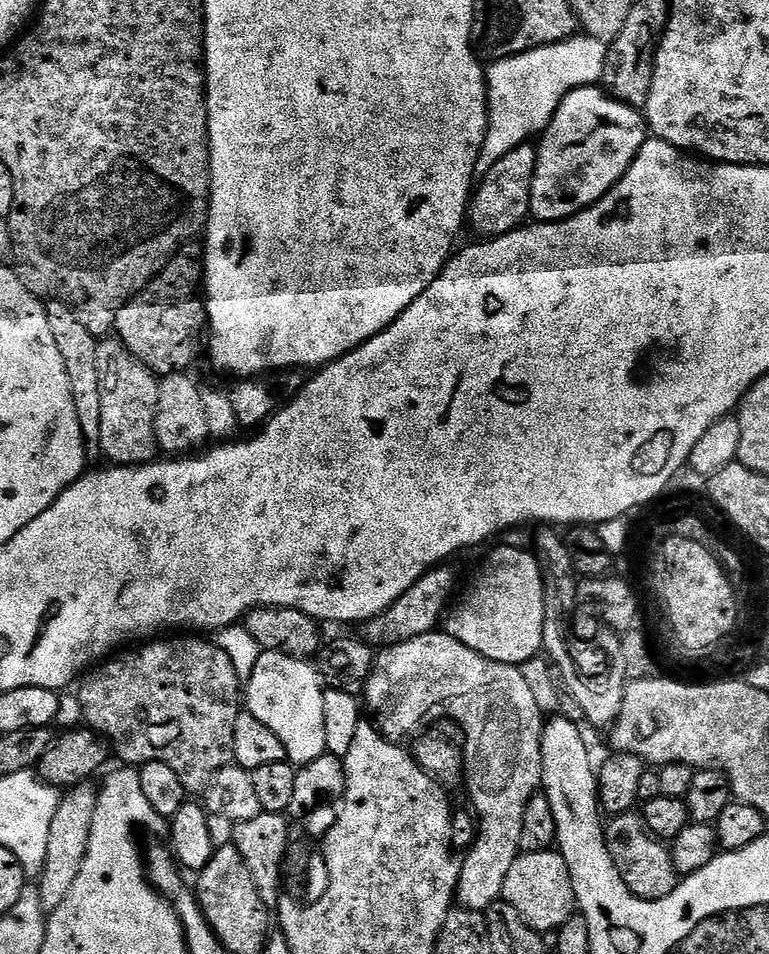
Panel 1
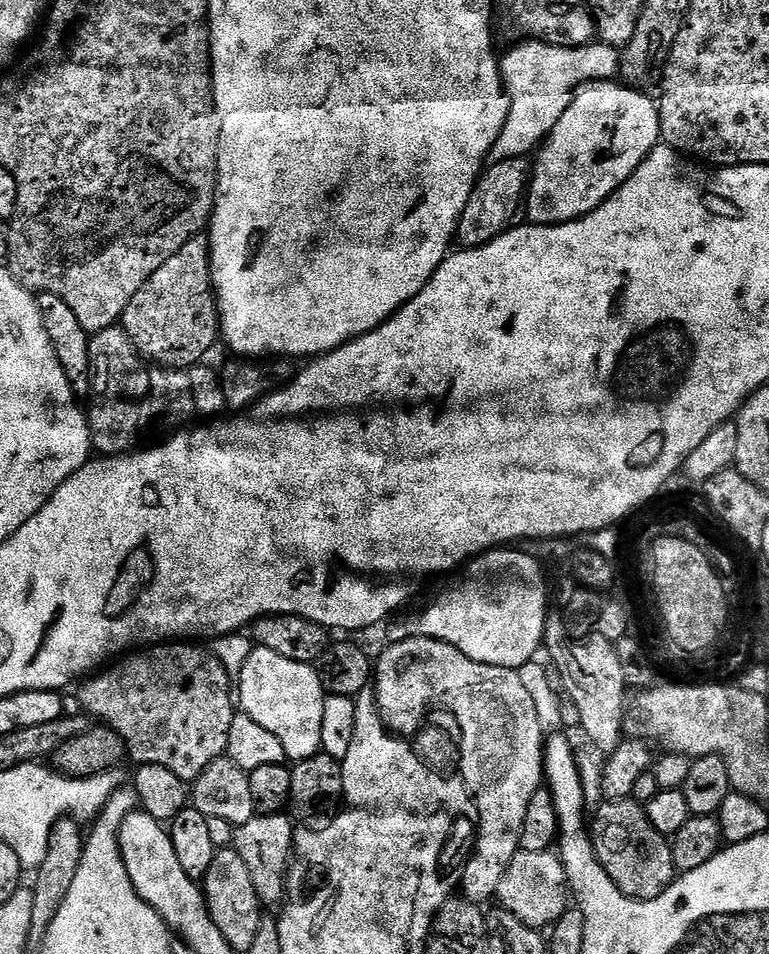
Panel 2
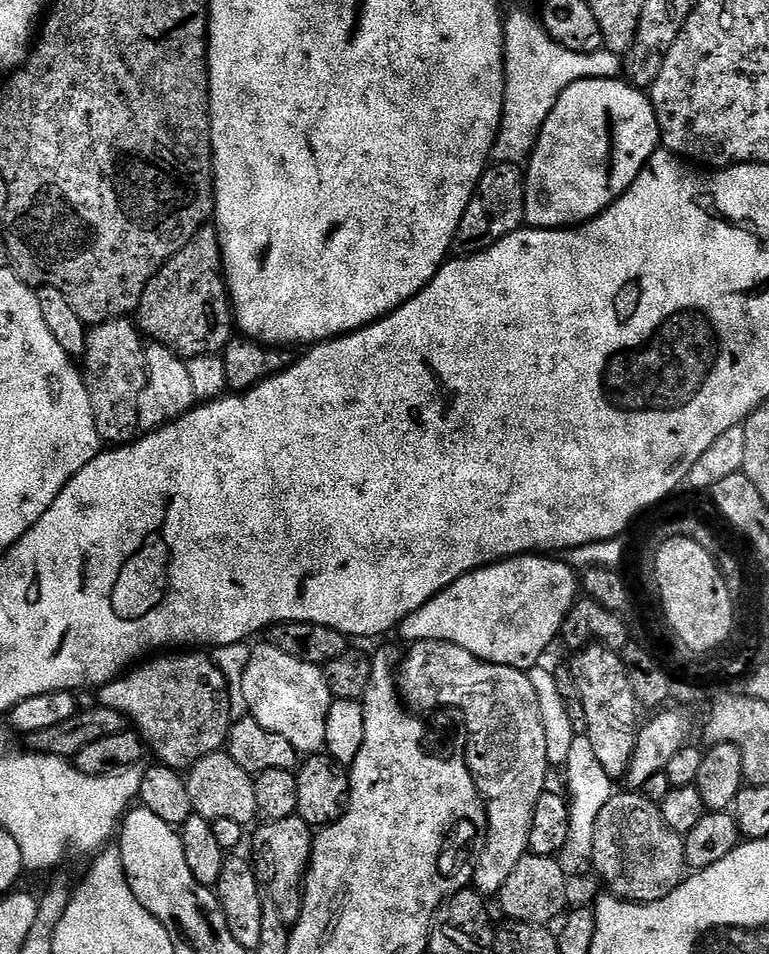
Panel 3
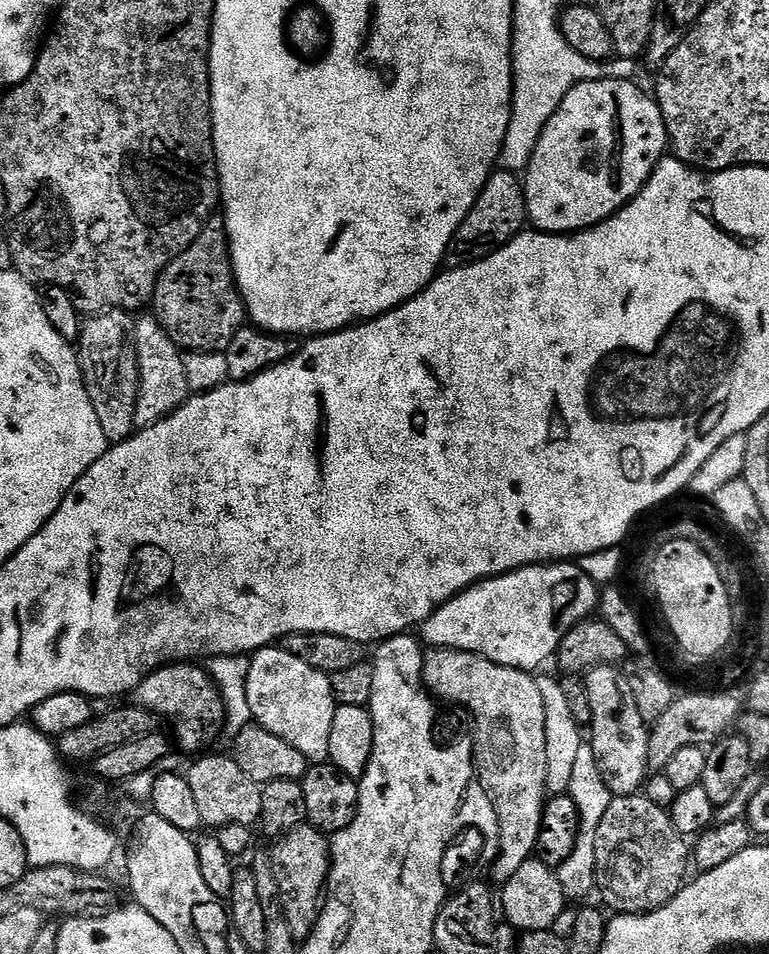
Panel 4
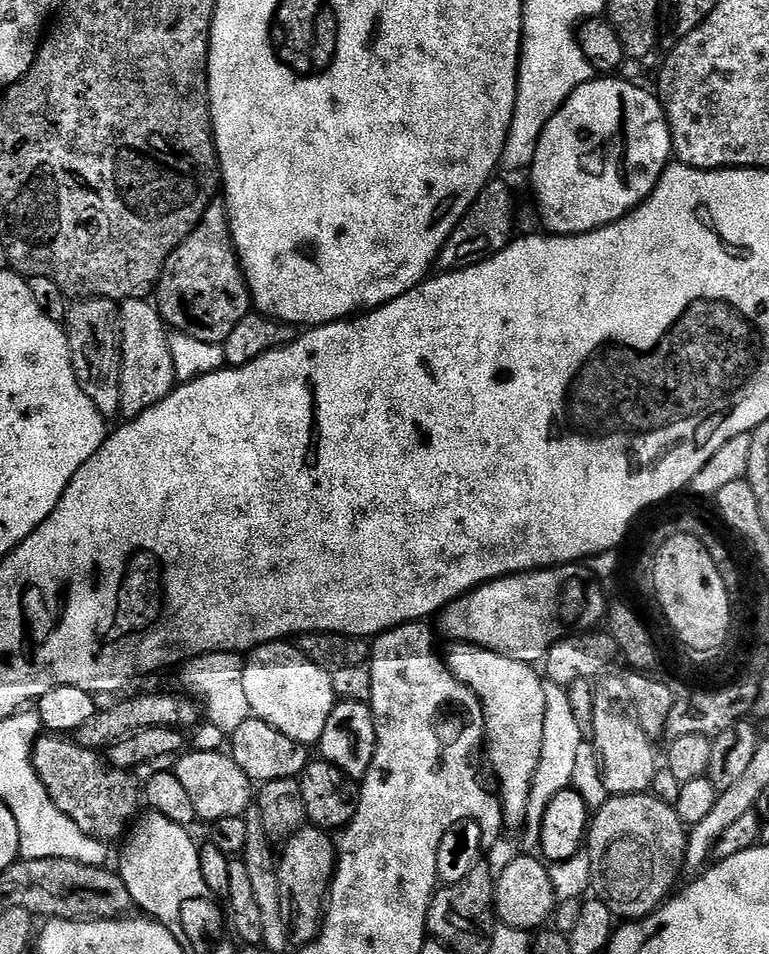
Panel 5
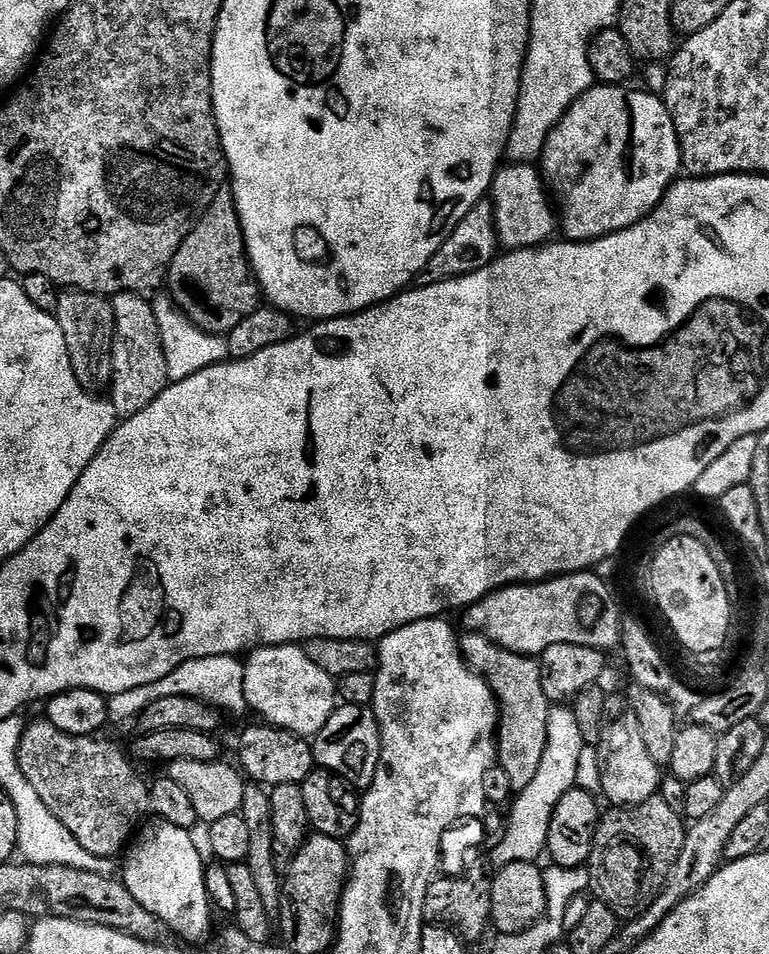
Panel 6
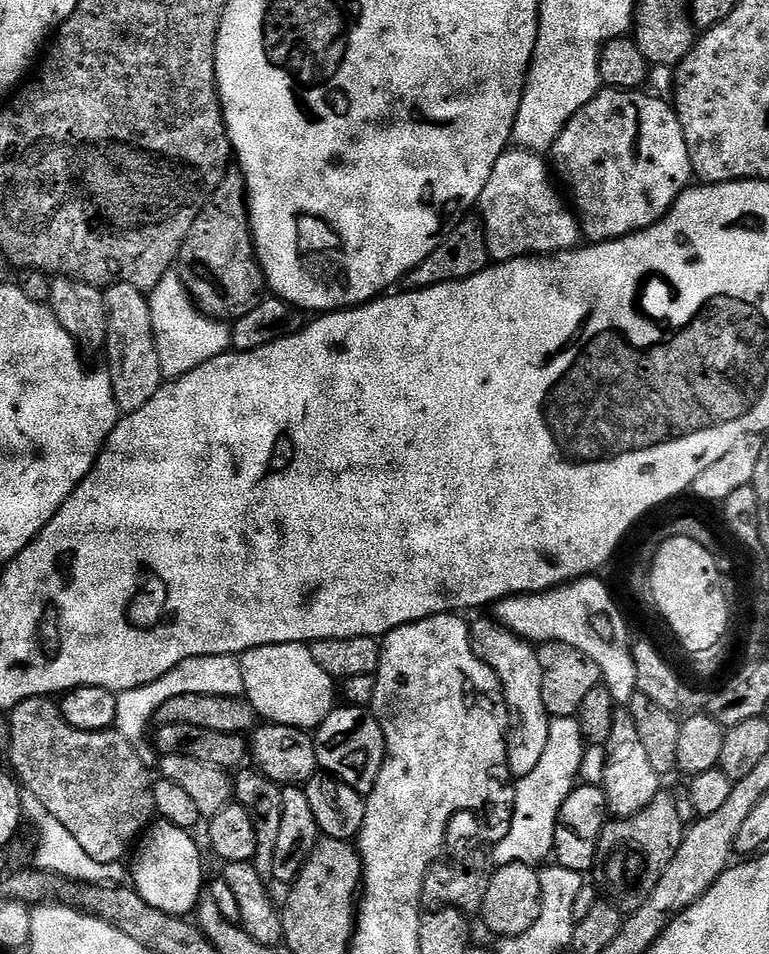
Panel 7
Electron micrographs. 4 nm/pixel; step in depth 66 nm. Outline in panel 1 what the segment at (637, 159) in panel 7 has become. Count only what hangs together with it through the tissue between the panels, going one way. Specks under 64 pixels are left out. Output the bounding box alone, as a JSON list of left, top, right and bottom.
[531,87,646,222]

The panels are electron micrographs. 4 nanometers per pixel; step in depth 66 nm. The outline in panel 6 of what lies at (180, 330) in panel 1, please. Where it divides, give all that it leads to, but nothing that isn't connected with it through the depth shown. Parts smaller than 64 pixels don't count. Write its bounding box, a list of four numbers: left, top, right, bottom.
[166,187,262,337]

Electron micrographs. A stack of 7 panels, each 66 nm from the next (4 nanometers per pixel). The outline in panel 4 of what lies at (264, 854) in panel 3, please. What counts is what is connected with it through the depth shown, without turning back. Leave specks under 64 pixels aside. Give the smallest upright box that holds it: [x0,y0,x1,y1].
[270,822,330,938]

